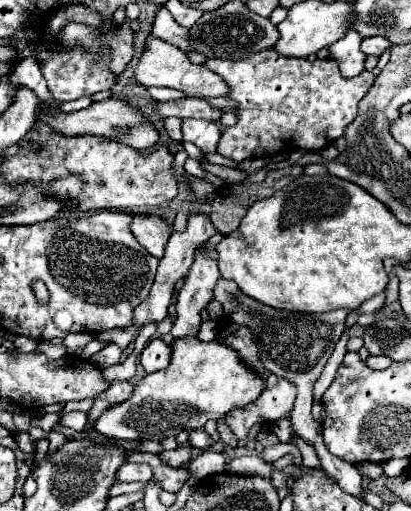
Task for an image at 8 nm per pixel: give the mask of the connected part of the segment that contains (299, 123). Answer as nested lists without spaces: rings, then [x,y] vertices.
[[[273,49],[259,51],[241,61],[207,59],[203,67],[215,71],[229,87],[227,97],[239,103],[235,107],[237,123],[233,127],[225,127],[217,145],[217,153],[233,159],[235,163],[243,163],[245,159],[255,159],[255,157],[269,157],[273,153],[291,153],[297,149],[321,151],[329,147],[331,143],[335,143],[339,137],[345,135],[347,125],[359,113],[359,107],[357,107],[359,101],[375,83],[375,75],[371,71],[363,71],[355,79],[345,79],[339,73],[339,67],[333,59],[323,59],[323,61],[321,59],[315,59],[315,61],[287,59],[287,57],[281,57]]]

